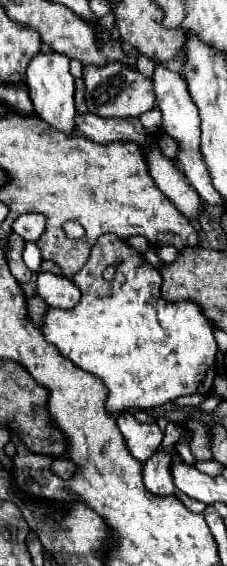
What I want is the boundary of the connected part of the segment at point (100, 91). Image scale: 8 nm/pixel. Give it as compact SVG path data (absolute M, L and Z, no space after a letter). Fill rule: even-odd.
M112 63L104 67L96 65L84 65L82 67L82 77L86 83L86 105L90 113L96 113L104 119L110 117L138 117L152 109L154 105L154 87L152 81L142 77L138 71L134 73L132 69L124 67L122 63Z

